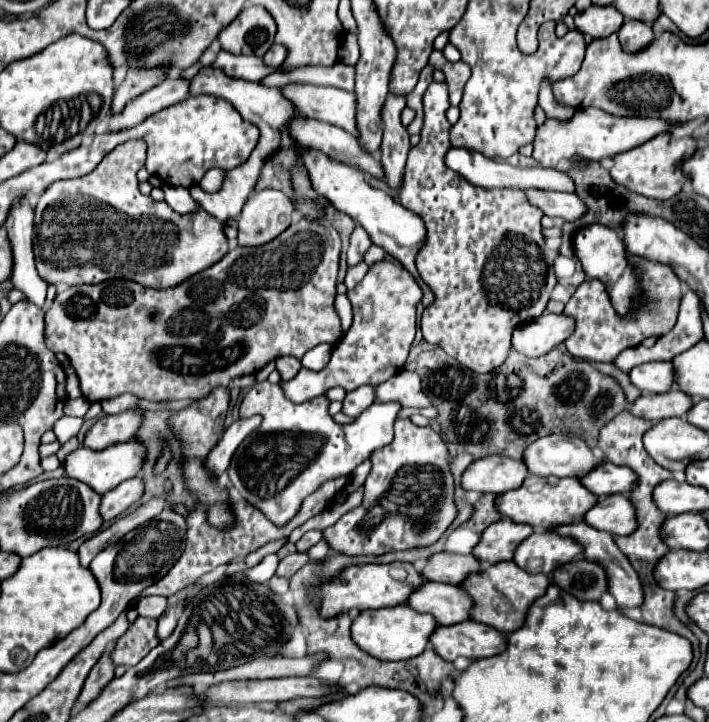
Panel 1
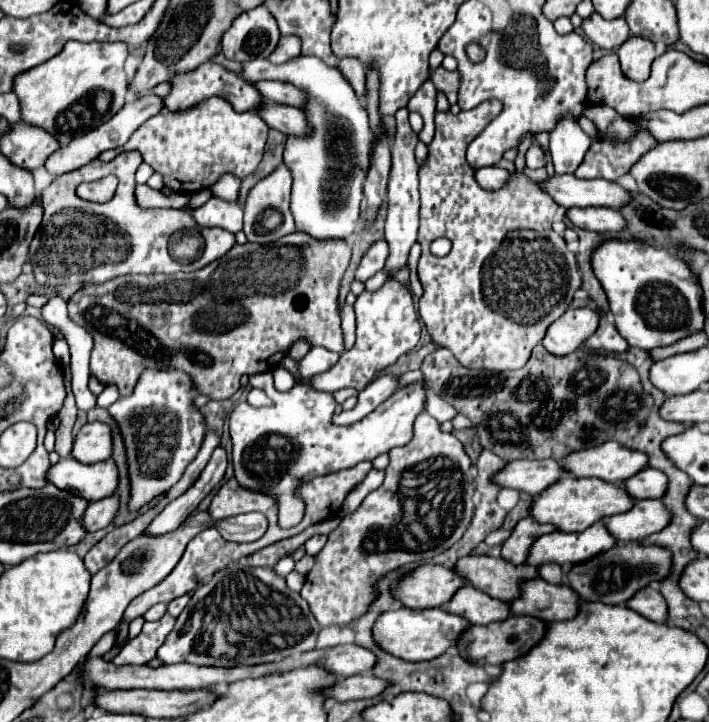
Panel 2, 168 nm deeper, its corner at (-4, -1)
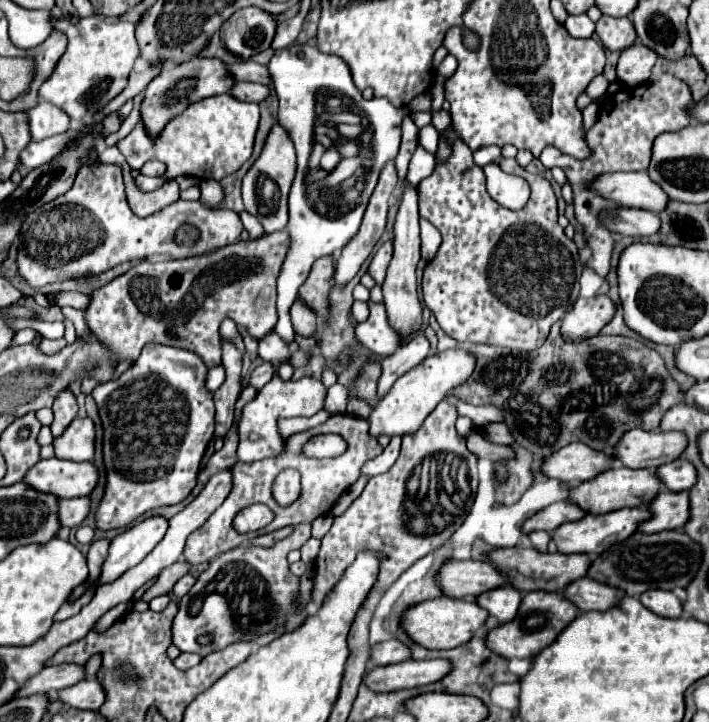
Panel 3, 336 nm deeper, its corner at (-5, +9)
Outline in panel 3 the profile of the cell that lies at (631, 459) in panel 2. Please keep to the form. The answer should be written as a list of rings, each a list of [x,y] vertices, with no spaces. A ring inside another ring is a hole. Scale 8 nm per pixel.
[[[633,428],[621,438],[613,456],[627,468],[655,470],[675,458],[681,458],[685,448],[687,436],[683,436],[683,432],[647,432]]]

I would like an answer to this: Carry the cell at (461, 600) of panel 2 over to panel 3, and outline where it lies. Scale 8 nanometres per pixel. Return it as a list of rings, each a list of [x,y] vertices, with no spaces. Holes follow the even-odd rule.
[[[503,586],[503,588],[495,588],[491,592],[485,592],[483,596],[477,596],[477,604],[481,604],[491,616],[495,616],[501,624],[505,624],[517,616],[521,596],[515,588]]]

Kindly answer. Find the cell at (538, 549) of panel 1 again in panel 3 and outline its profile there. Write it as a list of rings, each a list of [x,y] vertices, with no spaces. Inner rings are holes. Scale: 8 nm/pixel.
[[[621,508],[621,510],[599,514],[599,516],[587,514],[585,518],[577,522],[561,524],[561,528],[557,528],[553,534],[553,542],[561,554],[577,554],[577,552],[599,554],[599,552],[605,552],[611,544],[617,544],[619,540],[625,540],[627,536],[631,536],[637,530],[637,524],[649,518],[651,518],[651,512],[647,508]]]

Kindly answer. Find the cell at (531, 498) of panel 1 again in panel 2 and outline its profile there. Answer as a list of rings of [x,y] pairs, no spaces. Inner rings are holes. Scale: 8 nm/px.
[[[562,476],[558,482],[548,486],[540,496],[530,502],[530,516],[542,524],[554,524],[560,532],[582,532],[604,516],[614,516],[630,510],[634,500],[626,494],[622,486],[602,482],[600,478],[572,478]]]

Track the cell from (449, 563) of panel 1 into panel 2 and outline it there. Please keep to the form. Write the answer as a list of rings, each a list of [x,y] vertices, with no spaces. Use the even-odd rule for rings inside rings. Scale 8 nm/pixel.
[[[470,554],[456,560],[454,572],[460,574],[464,584],[470,584],[492,598],[510,602],[518,594],[520,578],[536,578],[534,566],[512,566],[502,558]]]

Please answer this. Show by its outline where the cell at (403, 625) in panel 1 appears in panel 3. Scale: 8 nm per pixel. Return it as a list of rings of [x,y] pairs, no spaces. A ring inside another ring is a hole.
[[[441,596],[441,598],[411,606],[403,614],[403,628],[423,648],[447,650],[447,648],[457,648],[461,644],[467,644],[473,638],[473,634],[487,622],[487,618],[489,618],[489,612],[481,608],[475,600]]]

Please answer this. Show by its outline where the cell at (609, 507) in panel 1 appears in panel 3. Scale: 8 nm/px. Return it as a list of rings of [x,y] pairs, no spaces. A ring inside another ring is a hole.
[[[661,492],[649,506],[651,518],[639,524],[639,532],[651,534],[667,528],[683,528],[689,516],[689,492]]]

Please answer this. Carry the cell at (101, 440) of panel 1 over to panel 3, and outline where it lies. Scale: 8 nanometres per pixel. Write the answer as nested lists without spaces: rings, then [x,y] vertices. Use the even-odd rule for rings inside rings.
[[[75,418],[67,430],[53,440],[55,458],[89,462],[95,454],[95,426],[91,418]]]

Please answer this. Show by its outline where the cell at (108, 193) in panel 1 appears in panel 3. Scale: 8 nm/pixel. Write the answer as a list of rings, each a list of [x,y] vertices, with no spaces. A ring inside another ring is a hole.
[[[91,160],[81,166],[69,192],[43,204],[23,220],[17,242],[17,272],[31,288],[41,288],[53,282],[95,276],[117,264],[157,254],[169,254],[171,258],[199,256],[237,242],[241,232],[243,224],[237,212],[207,208],[199,200],[177,200],[153,216],[139,218],[127,204],[121,168]],[[183,224],[195,226],[201,234],[193,246],[177,244],[175,234]]]

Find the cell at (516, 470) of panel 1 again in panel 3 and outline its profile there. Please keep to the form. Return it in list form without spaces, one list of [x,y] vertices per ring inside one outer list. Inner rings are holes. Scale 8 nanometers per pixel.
[[[573,442],[555,452],[553,456],[545,458],[543,472],[549,478],[567,482],[569,486],[579,486],[581,482],[599,476],[599,472],[605,472],[611,462],[613,456],[609,452],[587,448],[587,444],[583,442]]]

